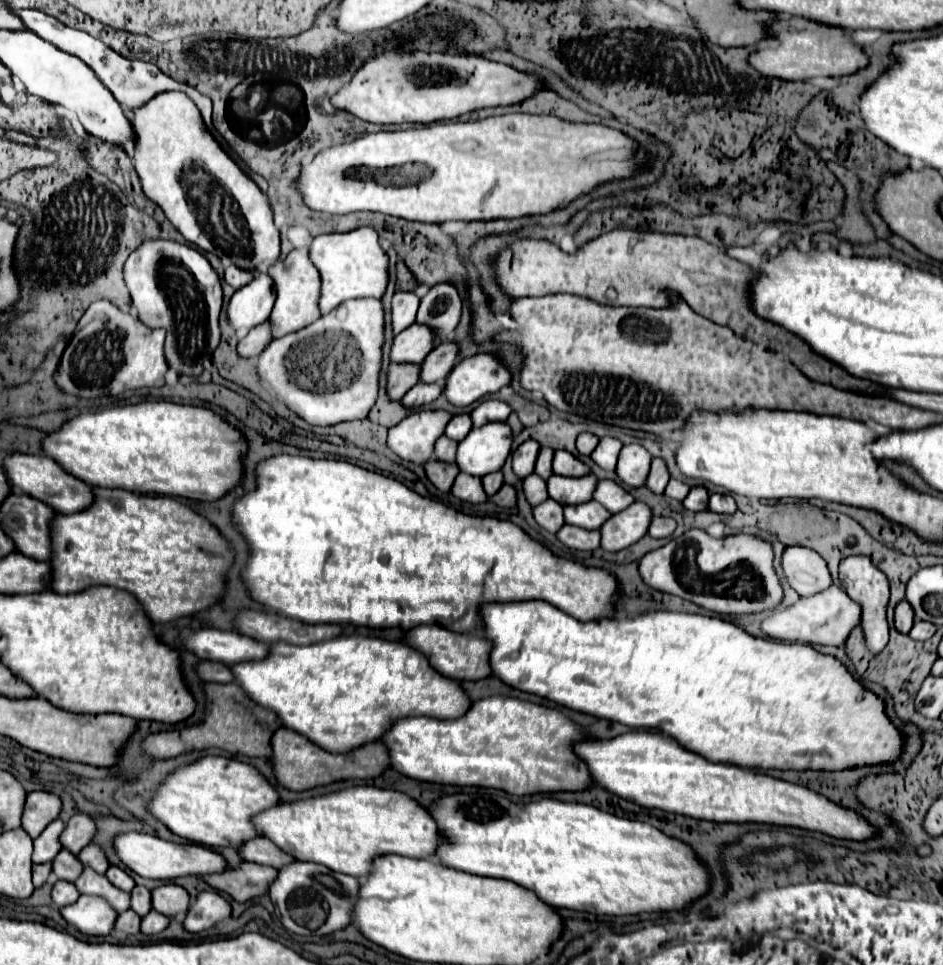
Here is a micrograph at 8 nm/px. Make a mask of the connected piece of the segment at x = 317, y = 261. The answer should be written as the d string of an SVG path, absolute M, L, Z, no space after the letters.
M363 226L345 234L321 234L311 242L309 256L323 280L323 296L319 300L321 314L329 314L341 302L351 298L381 298L389 282L389 256L379 244L379 236L371 226Z

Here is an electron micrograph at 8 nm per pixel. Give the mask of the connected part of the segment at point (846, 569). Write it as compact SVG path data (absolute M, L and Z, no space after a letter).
M847 556L839 564L839 580L841 580L841 588L849 594L849 598L861 604L861 610L863 610L861 628L865 632L867 646L871 648L871 652L881 652L889 640L889 624L887 624L887 614L885 614L887 602L889 602L887 576L879 568L875 568L867 556Z

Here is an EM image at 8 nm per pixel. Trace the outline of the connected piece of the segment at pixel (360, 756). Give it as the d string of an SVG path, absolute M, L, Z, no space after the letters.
M279 728L279 732L275 732L271 740L271 746L273 746L273 768L275 768L275 776L279 784L295 792L311 790L317 786L329 786L333 782L349 780L349 778L361 778L361 780L377 778L391 766L387 746L383 742L365 744L349 754L329 754L321 750L319 746L315 746L305 736L297 734L295 730Z

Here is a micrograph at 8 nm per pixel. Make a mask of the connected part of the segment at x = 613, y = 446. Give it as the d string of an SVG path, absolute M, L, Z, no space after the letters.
M605 436L605 438L601 438L601 442L599 442L599 446L595 448L595 452L591 454L591 458L593 458L601 468L605 468L605 470L615 470L621 448L623 448L623 442L621 442L621 440L611 438L611 436Z

